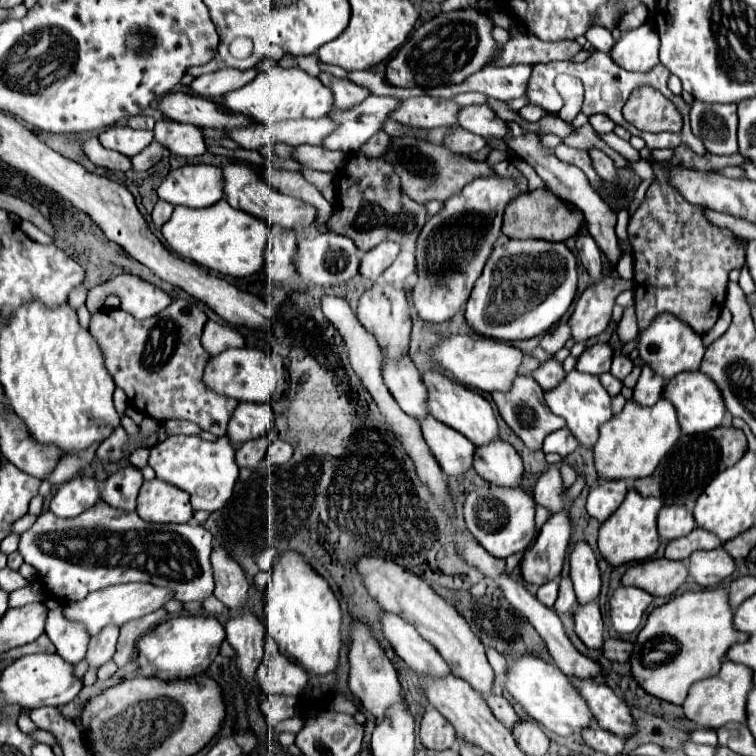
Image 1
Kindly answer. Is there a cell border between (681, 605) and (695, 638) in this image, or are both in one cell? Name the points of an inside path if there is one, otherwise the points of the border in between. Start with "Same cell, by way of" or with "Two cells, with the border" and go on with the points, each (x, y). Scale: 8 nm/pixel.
Same cell, by way of (691, 622)

